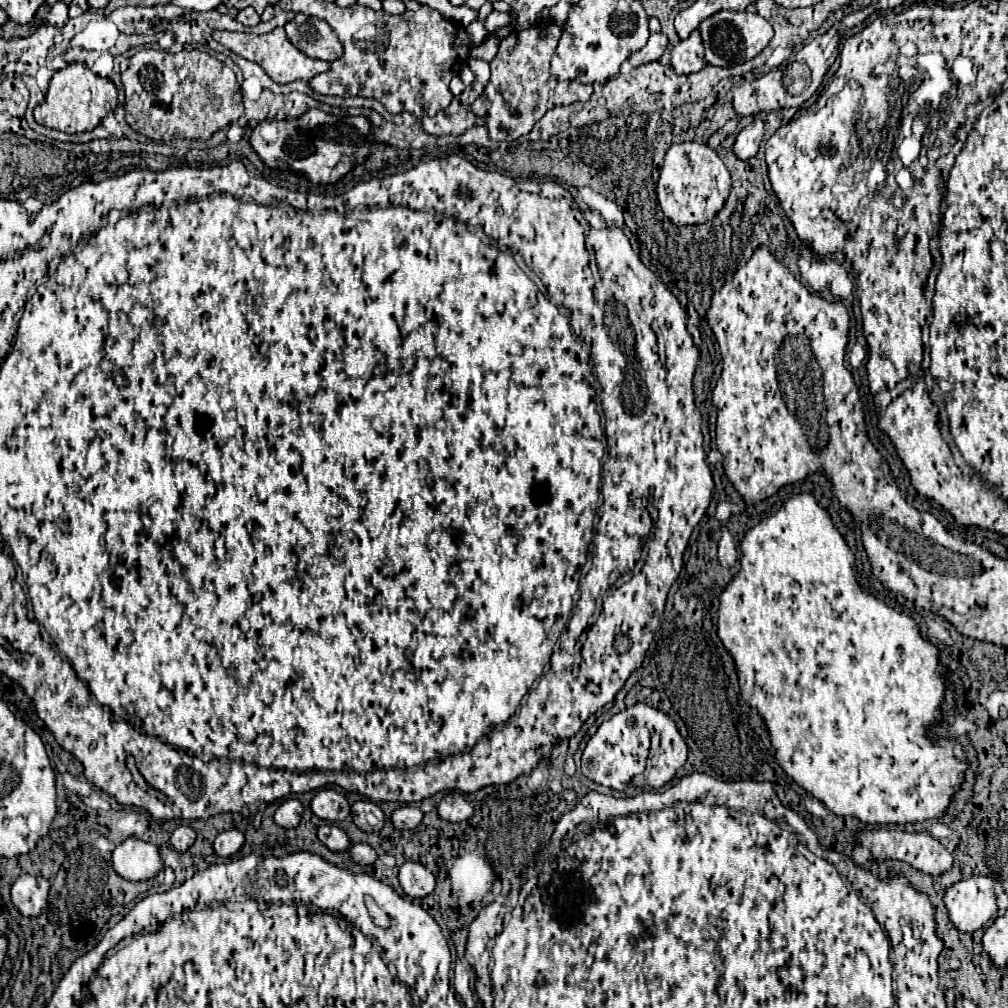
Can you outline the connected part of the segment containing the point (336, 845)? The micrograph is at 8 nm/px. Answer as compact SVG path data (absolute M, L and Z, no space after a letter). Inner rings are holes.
M325 824L319 828L317 832L319 840L329 848L329 850L335 850L335 852L343 852L349 848L349 840L347 840L347 832L343 832L339 826L335 824Z

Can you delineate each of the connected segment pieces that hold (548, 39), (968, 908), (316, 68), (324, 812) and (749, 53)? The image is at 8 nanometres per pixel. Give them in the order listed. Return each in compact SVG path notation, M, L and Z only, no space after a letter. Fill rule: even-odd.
M539 20L537 24L533 24L531 28L517 28L511 30L507 38L501 40L499 44L499 52L493 58L491 66L491 80L485 88L485 92L473 102L471 112L483 120L483 124L489 130L489 138L493 142L513 142L519 136L529 134L529 130L533 128L533 124L545 116L547 110L551 110L553 106L567 106L573 102L587 102L593 94L593 88L581 82L555 82L549 74L549 60L557 48L557 42L561 38L561 28L553 22L553 20Z
M971 876L953 884L945 894L949 918L961 932L975 932L983 928L997 914L997 896L1003 886L991 876Z
M275 28L269 34L245 34L245 32L225 32L225 30L219 32L219 30L215 30L213 38L219 44L223 44L225 48L229 48L231 52L235 52L235 54L251 60L251 62L257 62L269 74L269 78L277 84L289 84L289 82L295 82L295 80L311 80L313 76L331 70L329 62L315 60L315 58L309 58L307 54L299 52L299 48L295 48L287 40L285 28Z
M319 790L311 800L311 810L327 822L341 822L351 814L347 798L337 790Z
M721 10L721 12L709 16L707 20L703 20L699 26L699 32L703 38L707 64L725 66L725 68L755 58L763 48L767 48L767 44L773 38L773 26L751 10L745 10L745 12Z

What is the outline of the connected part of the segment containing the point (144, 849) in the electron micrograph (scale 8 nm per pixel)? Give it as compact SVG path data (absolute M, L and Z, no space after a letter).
M131 836L113 850L113 868L127 880L149 880L163 868L163 864L155 844Z

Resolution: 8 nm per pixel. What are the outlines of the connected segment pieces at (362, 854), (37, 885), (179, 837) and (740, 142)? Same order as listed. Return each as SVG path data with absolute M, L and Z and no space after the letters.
M353 844L351 846L351 858L359 866L371 866L377 860L377 854L369 844Z
M21 874L11 888L11 900L23 916L39 916L47 904L49 888L51 882L47 878Z
M179 826L173 834L171 834L171 846L177 852L185 852L193 842L195 842L195 830L191 826Z
M757 116L751 124L747 124L739 134L737 134L737 140L735 140L735 146L733 146L733 152L737 154L737 158L741 160L747 160L747 158L753 158L759 150L759 144L763 140L763 120Z

